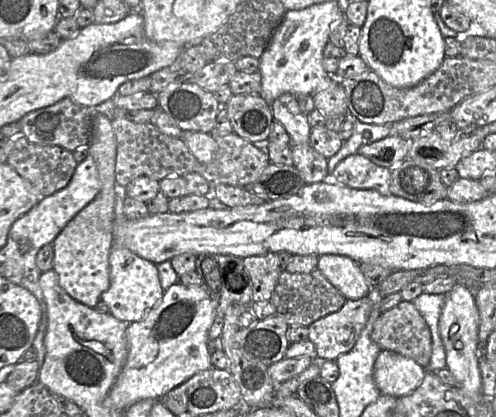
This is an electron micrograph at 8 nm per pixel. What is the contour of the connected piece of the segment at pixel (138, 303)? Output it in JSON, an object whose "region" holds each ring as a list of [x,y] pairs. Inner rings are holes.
{"region":[[[114,244],[109,254],[110,285],[100,300],[117,320],[130,324],[141,321],[160,302],[164,289],[158,276],[157,266],[138,256],[128,248]]]}

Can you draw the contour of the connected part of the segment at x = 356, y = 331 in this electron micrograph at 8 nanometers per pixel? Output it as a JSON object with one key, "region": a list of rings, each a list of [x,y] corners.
{"region":[[[368,296],[358,300],[346,300],[337,312],[328,314],[310,324],[308,340],[316,349],[316,358],[336,360],[349,352],[357,342],[371,313]]]}

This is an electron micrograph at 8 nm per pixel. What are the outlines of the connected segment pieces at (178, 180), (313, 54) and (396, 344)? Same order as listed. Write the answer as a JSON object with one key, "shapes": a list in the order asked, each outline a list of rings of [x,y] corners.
{"shapes":[[[[199,173],[171,176],[159,181],[160,191],[168,198],[187,195],[209,196],[211,183]]],[[[327,1],[302,10],[286,11],[282,22],[259,58],[259,71],[262,76],[260,97],[271,105],[284,93],[294,96],[313,95],[318,90],[328,88],[335,77],[330,76],[323,67],[323,50],[329,42],[333,25],[343,16],[343,1]]],[[[402,300],[395,307],[381,313],[376,320],[371,338],[381,350],[388,350],[407,358],[426,368],[432,355],[432,335],[428,324],[411,301]]]]}

